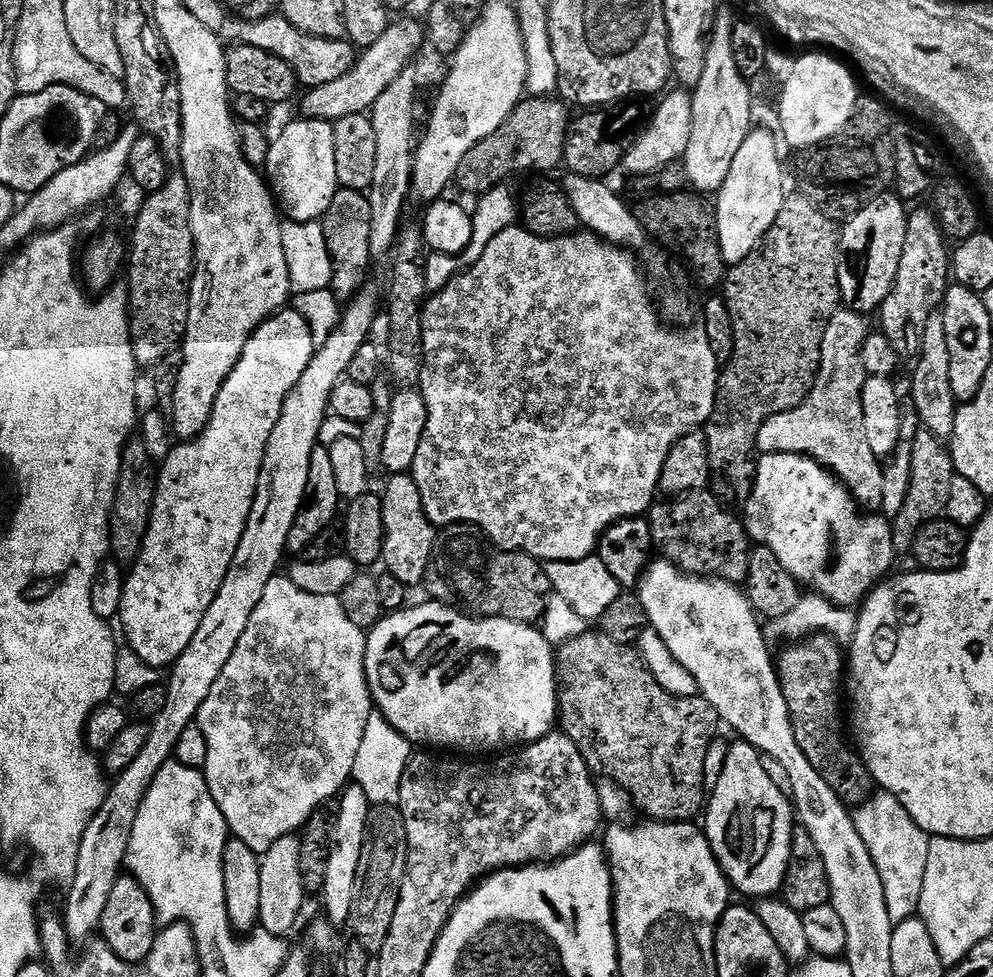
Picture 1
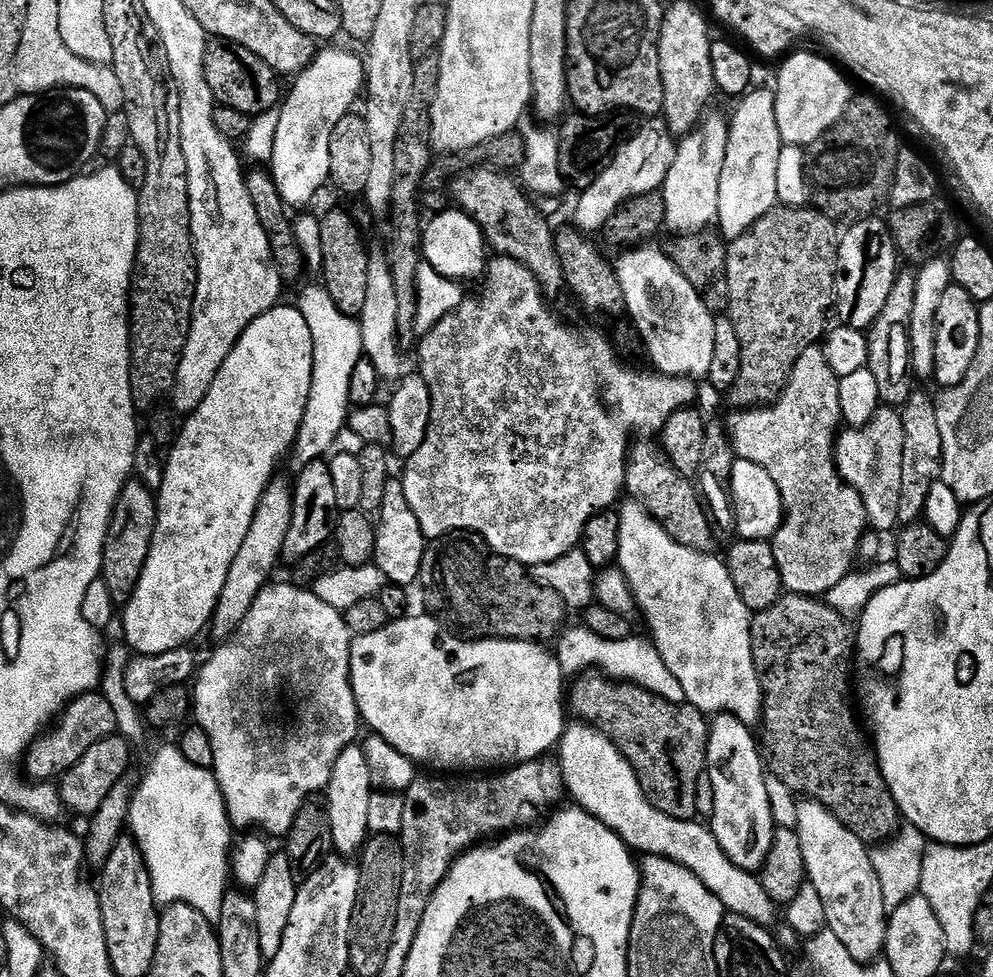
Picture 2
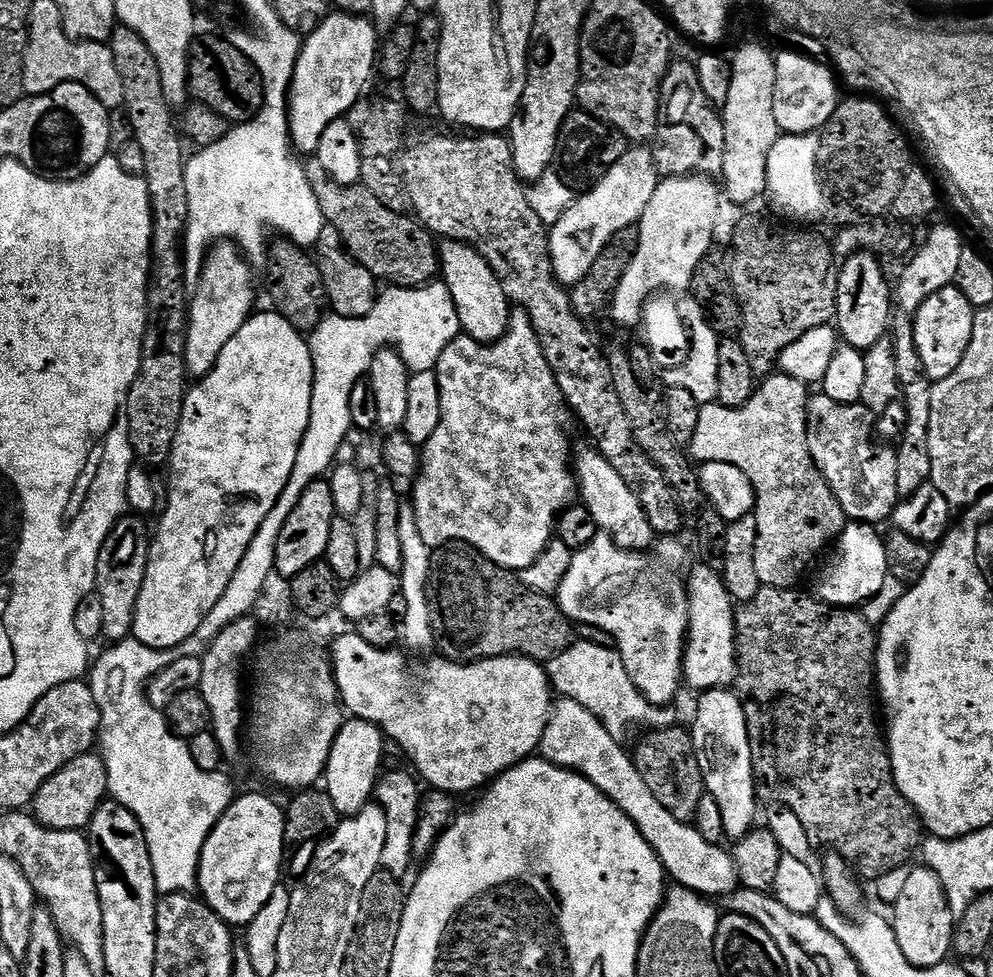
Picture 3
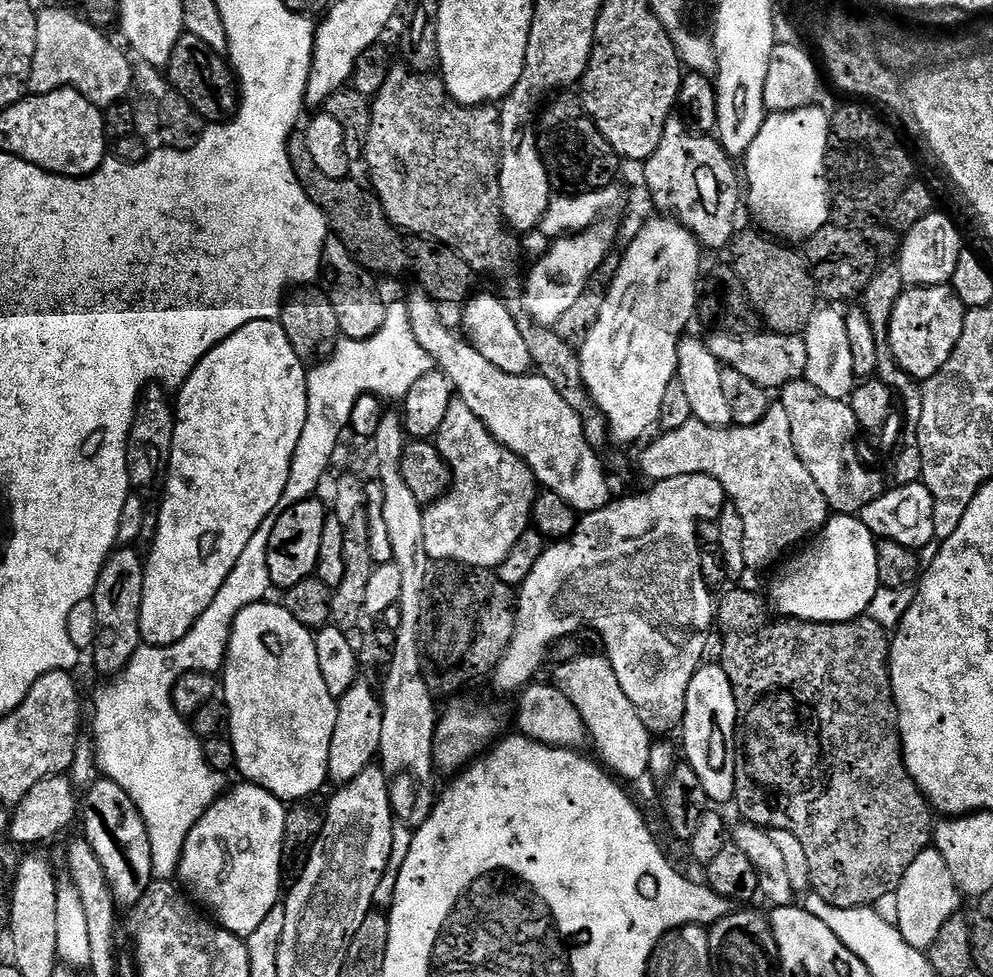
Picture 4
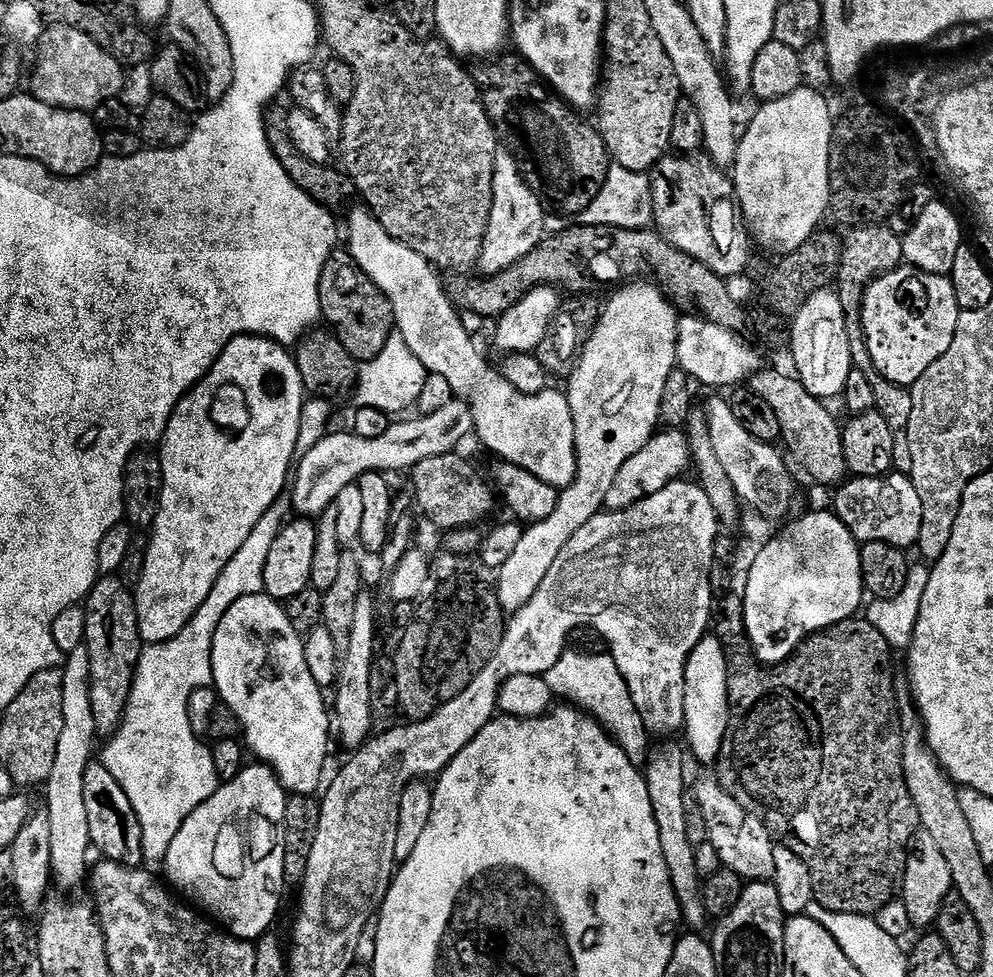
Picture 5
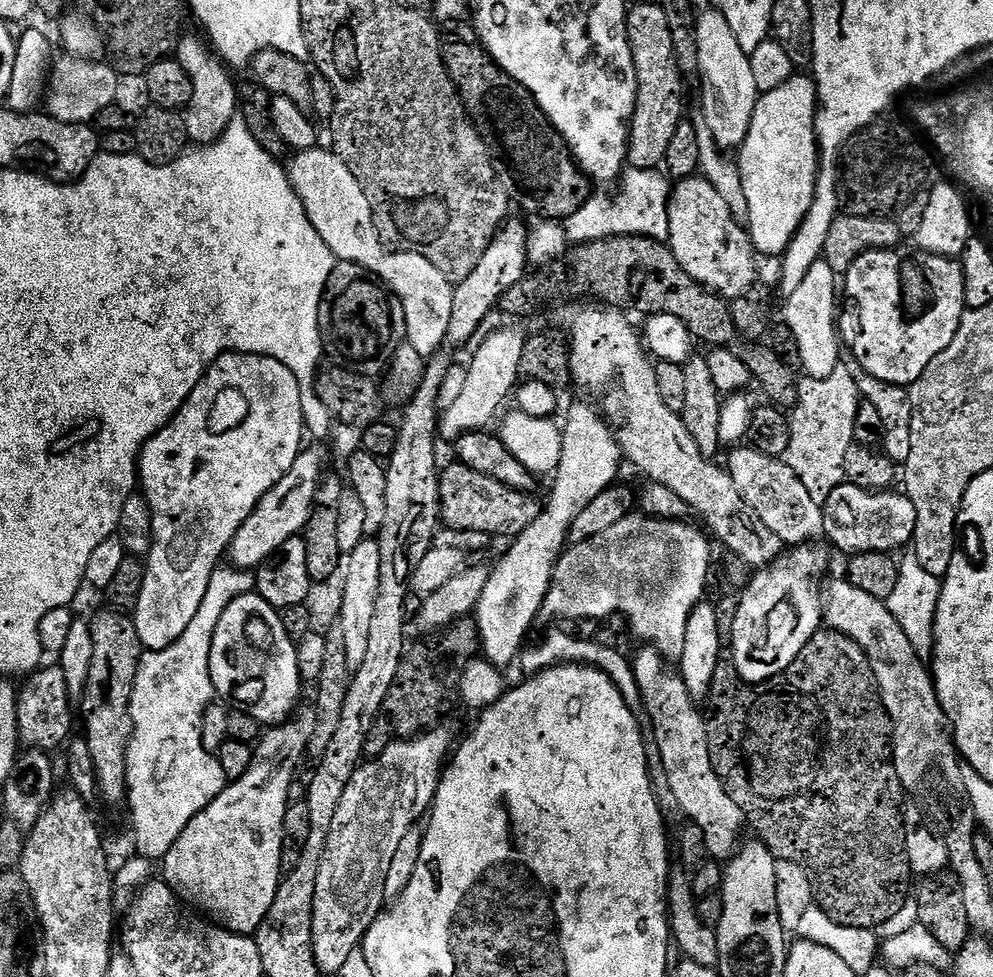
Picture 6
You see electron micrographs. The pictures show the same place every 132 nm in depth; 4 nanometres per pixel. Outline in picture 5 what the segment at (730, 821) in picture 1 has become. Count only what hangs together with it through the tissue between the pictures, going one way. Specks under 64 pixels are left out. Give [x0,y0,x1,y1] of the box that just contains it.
[682,634,728,766]

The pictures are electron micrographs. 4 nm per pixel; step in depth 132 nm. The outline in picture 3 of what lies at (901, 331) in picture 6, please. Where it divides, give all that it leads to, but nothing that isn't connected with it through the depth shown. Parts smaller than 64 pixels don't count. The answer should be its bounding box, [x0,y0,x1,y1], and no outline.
[911,286,977,382]

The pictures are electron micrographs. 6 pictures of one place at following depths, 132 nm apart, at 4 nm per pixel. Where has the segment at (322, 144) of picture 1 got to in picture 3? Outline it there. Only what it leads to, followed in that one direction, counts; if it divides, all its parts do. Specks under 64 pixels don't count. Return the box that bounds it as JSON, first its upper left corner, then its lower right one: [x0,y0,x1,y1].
[288,14,378,154]

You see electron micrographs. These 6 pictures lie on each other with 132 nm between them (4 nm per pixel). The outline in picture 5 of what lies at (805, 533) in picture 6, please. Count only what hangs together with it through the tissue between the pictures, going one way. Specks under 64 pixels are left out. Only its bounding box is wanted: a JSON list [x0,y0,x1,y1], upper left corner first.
[706,399,796,521]

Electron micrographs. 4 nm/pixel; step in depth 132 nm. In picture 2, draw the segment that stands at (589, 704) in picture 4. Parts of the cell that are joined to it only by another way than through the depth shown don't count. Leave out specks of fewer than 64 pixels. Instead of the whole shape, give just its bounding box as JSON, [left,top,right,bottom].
[554,626,685,704]

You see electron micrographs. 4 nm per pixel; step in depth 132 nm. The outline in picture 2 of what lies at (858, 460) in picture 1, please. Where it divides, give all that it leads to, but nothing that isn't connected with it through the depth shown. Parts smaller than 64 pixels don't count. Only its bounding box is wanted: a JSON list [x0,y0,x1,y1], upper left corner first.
[727,347,869,597]

